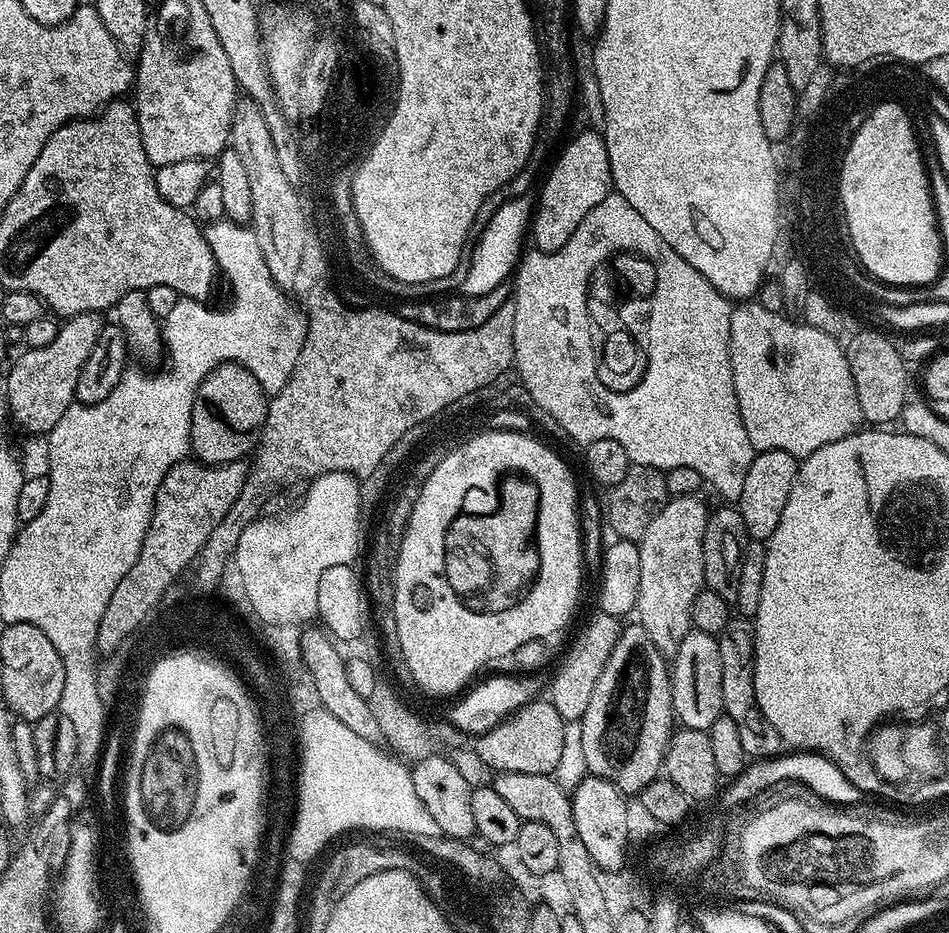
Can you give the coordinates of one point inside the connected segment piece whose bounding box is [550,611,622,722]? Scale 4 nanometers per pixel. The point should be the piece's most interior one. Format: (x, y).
(579, 669)

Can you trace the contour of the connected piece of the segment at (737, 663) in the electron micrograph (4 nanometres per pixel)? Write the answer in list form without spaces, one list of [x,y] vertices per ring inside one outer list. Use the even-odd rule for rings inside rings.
[[[744,618],[729,619],[728,625],[718,637],[718,658],[722,658],[722,702],[723,715],[734,718],[738,725],[738,735],[742,750],[749,758],[771,758],[781,755],[785,747],[784,739],[764,720],[756,707],[754,694],[754,662],[756,661],[756,634],[753,625]]]

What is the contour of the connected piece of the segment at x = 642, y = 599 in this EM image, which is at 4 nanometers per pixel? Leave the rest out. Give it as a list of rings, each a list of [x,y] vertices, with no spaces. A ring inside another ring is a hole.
[[[699,495],[674,496],[650,522],[646,534],[638,541],[642,558],[642,578],[638,578],[638,602],[635,615],[638,622],[650,634],[650,642],[666,658],[676,655],[682,638],[693,631],[692,607],[694,598],[704,588],[702,566],[702,540],[710,508],[700,501]]]

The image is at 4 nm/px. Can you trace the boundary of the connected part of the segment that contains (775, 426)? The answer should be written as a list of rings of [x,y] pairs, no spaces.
[[[758,300],[743,301],[735,305],[731,314],[729,352],[739,413],[742,414],[742,422],[744,422],[748,436],[753,442],[754,449],[756,451],[782,450],[784,453],[789,453],[796,459],[801,460],[812,454],[814,450],[821,449],[822,446],[829,445],[830,442],[836,442],[840,438],[848,437],[850,433],[859,431],[865,419],[858,403],[858,394],[854,387],[853,375],[850,373],[845,347],[840,346],[830,334],[826,334],[826,332],[818,330],[818,328],[814,328],[805,322],[798,320],[794,322],[787,316],[785,313],[766,310]]]

